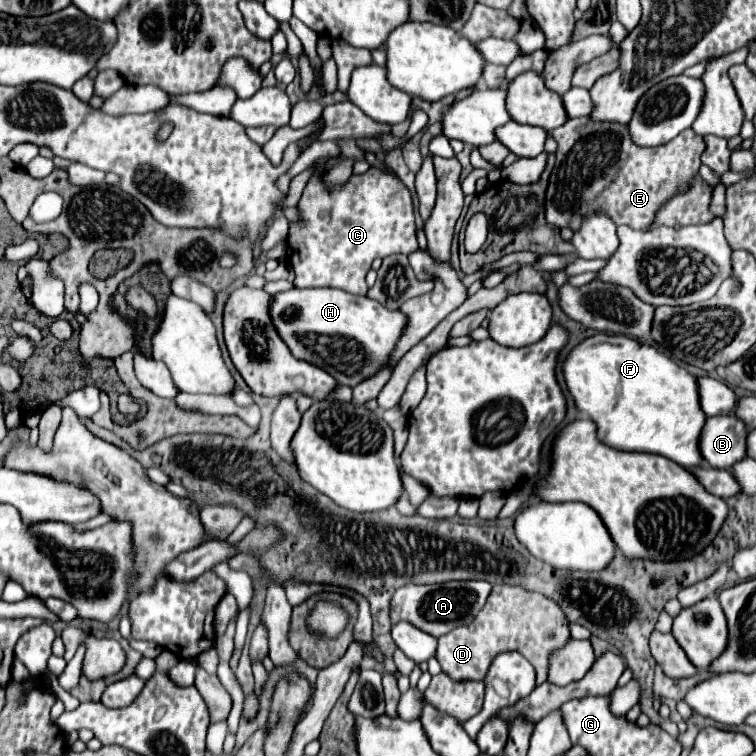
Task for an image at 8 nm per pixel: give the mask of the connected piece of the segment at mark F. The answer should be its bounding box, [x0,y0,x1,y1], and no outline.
[562,334,706,470]

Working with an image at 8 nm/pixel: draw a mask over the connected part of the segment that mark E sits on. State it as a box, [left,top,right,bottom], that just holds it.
[546,116,706,230]

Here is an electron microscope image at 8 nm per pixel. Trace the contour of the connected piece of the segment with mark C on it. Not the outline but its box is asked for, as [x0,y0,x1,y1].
[288,158,418,294]

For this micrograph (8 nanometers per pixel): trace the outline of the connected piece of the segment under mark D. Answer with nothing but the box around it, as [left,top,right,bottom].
[436,586,568,684]

